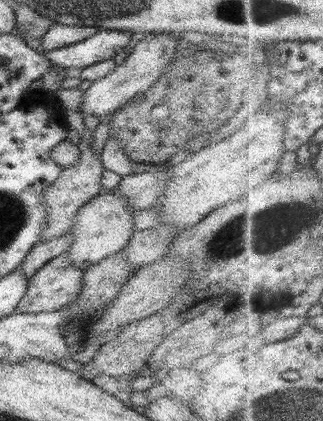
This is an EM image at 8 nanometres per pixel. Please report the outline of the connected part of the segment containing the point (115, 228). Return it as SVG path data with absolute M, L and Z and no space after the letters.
M104 190L86 203L74 215L73 243L67 249L67 258L74 268L85 270L93 264L121 251L131 239L135 228L133 227L134 211L128 206L126 199L113 192Z

